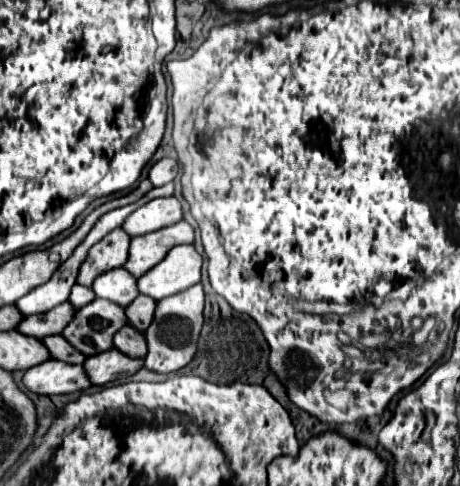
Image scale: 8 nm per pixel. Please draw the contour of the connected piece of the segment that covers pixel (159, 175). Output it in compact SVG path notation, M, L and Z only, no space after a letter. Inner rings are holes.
M162 158L150 168L148 180L152 182L152 186L164 186L166 182L172 182L176 174L178 174L178 162L172 158Z

